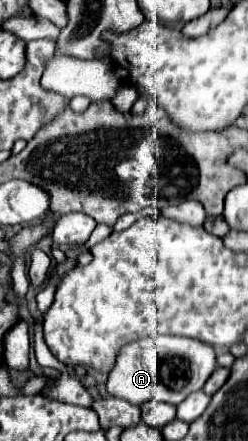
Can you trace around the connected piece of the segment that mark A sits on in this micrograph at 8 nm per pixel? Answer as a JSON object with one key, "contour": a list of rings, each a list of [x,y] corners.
{"contour":[[[179,336],[143,338],[125,344],[119,350],[115,366],[107,380],[107,390],[111,396],[123,398],[137,406],[149,400],[179,404],[191,392],[203,388],[215,366],[217,366],[215,350],[209,344],[199,344],[199,340],[179,338]]]}

